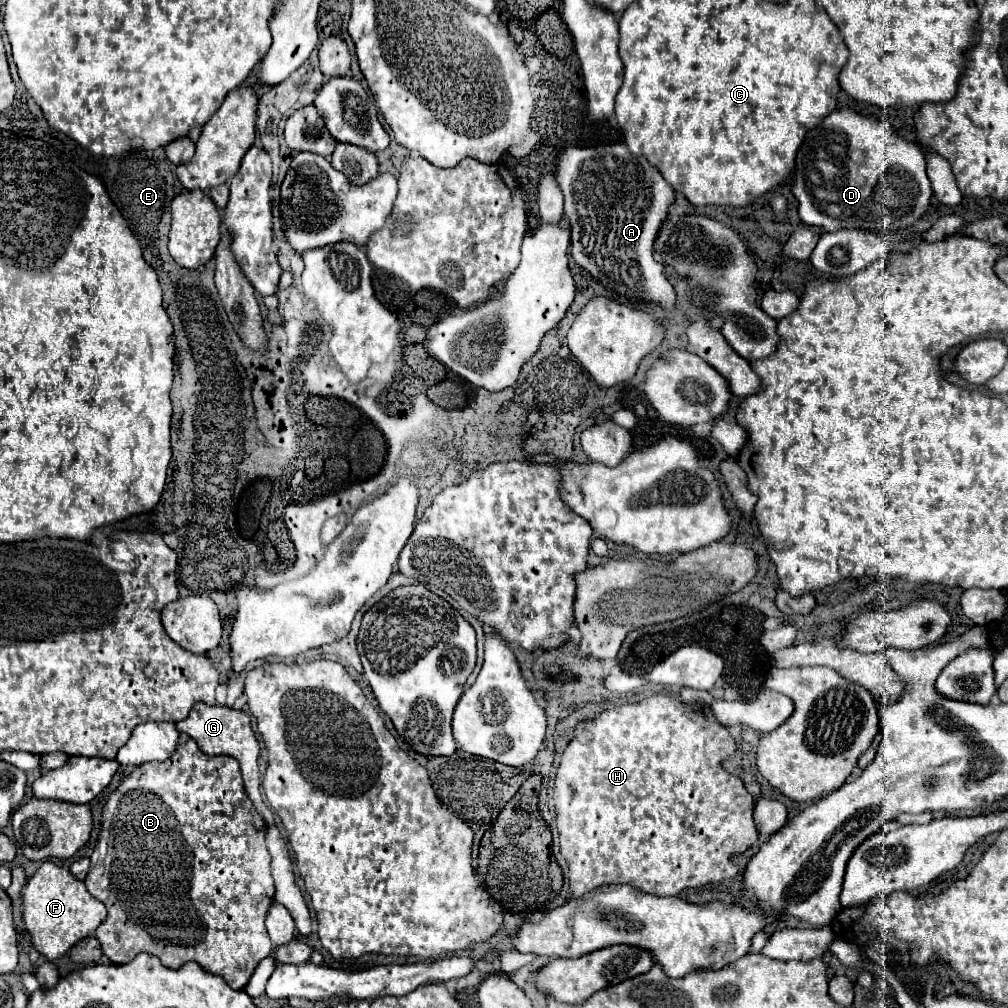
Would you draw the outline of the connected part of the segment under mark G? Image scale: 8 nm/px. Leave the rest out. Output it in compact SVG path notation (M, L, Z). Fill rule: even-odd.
M194 704L192 706L192 712L176 722L176 728L178 732L186 732L190 738L194 738L200 746L202 752L214 756L214 754L226 754L226 756L234 756L238 762L240 762L240 770L242 770L242 776L244 776L244 788L246 788L246 794L248 798L254 802L258 814L262 816L262 820L266 820L268 826L274 824L274 818L272 818L272 810L264 804L262 800L262 794L260 794L260 774L258 774L258 754L260 754L260 746L258 746L258 740L252 732L252 726L250 726L250 718L244 710L234 710L234 708L228 708L228 706L210 706L210 704Z

